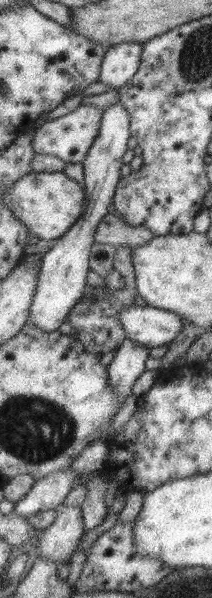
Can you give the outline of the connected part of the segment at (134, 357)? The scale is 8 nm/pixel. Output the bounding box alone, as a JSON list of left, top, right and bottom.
[107,339,150,396]

